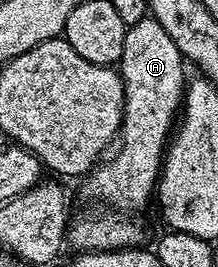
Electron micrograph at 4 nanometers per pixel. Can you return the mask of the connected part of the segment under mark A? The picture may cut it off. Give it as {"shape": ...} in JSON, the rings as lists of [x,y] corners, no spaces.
{"shape":[[[149,16],[141,20],[141,24],[127,27],[125,44],[117,63],[119,75],[123,77],[123,122],[117,135],[119,151],[100,161],[86,175],[84,182],[87,183],[83,186],[83,194],[89,201],[118,212],[104,214],[99,210],[76,222],[74,219],[69,226],[69,242],[76,246],[76,251],[125,250],[142,243],[139,242],[143,238],[142,224],[134,222],[127,214],[145,209],[147,201],[150,198],[152,201],[156,193],[163,155],[181,114],[185,93],[183,66],[185,59],[182,52],[173,40],[169,40],[165,28],[161,28],[155,18]]]}

